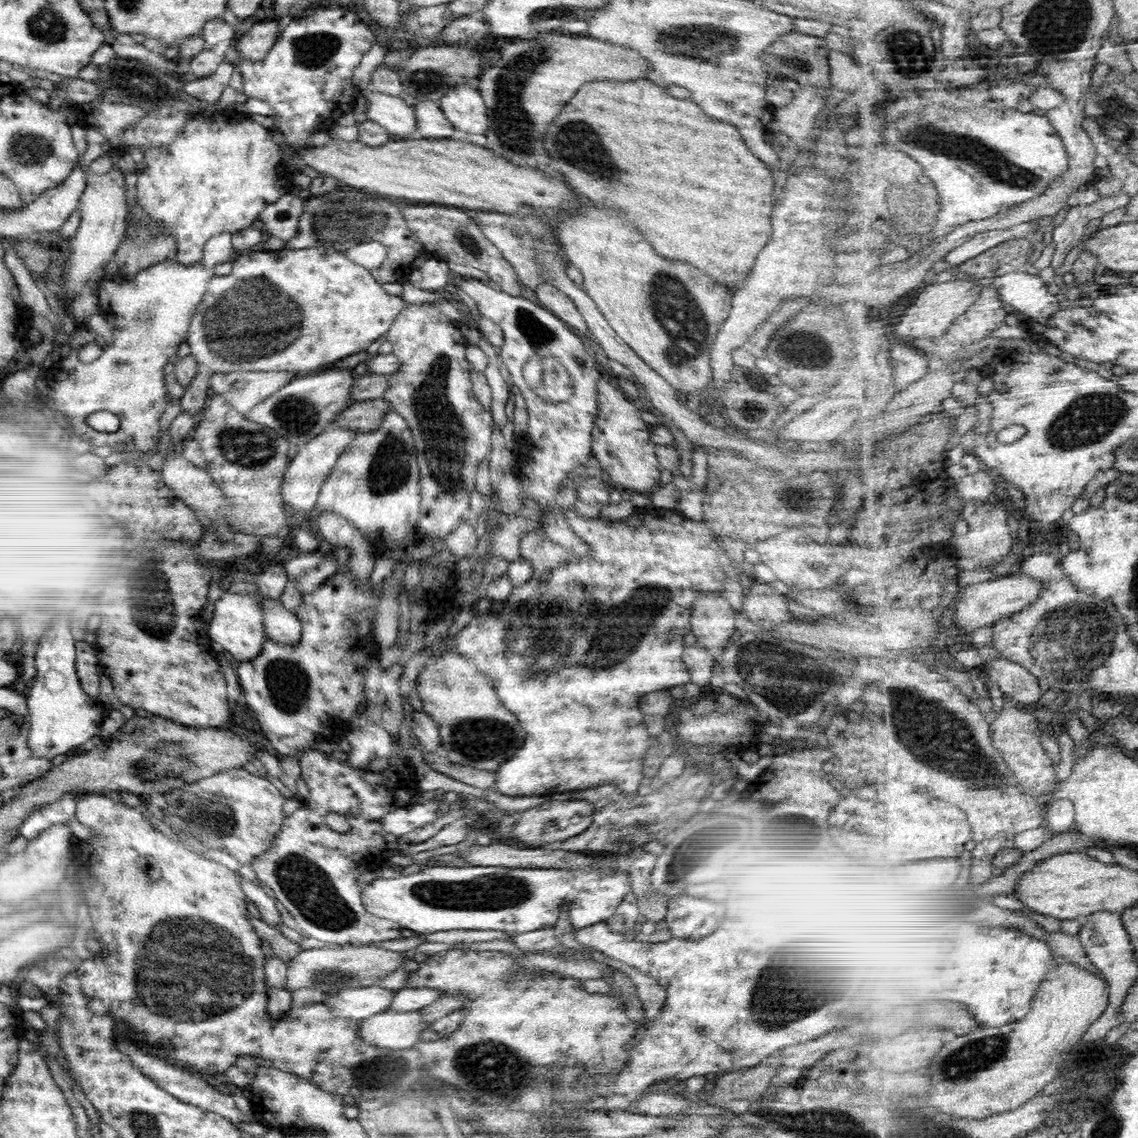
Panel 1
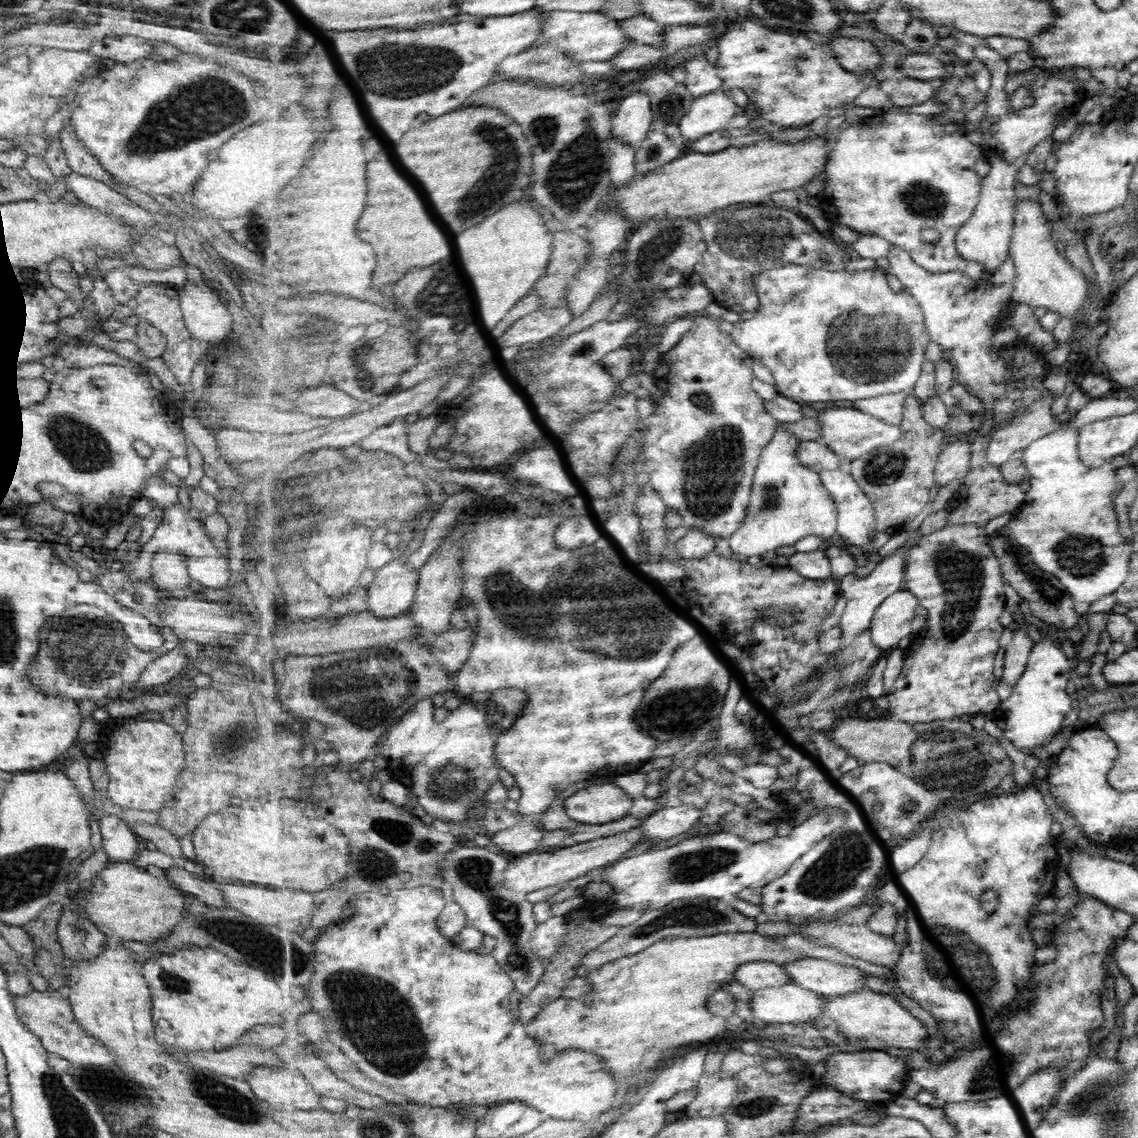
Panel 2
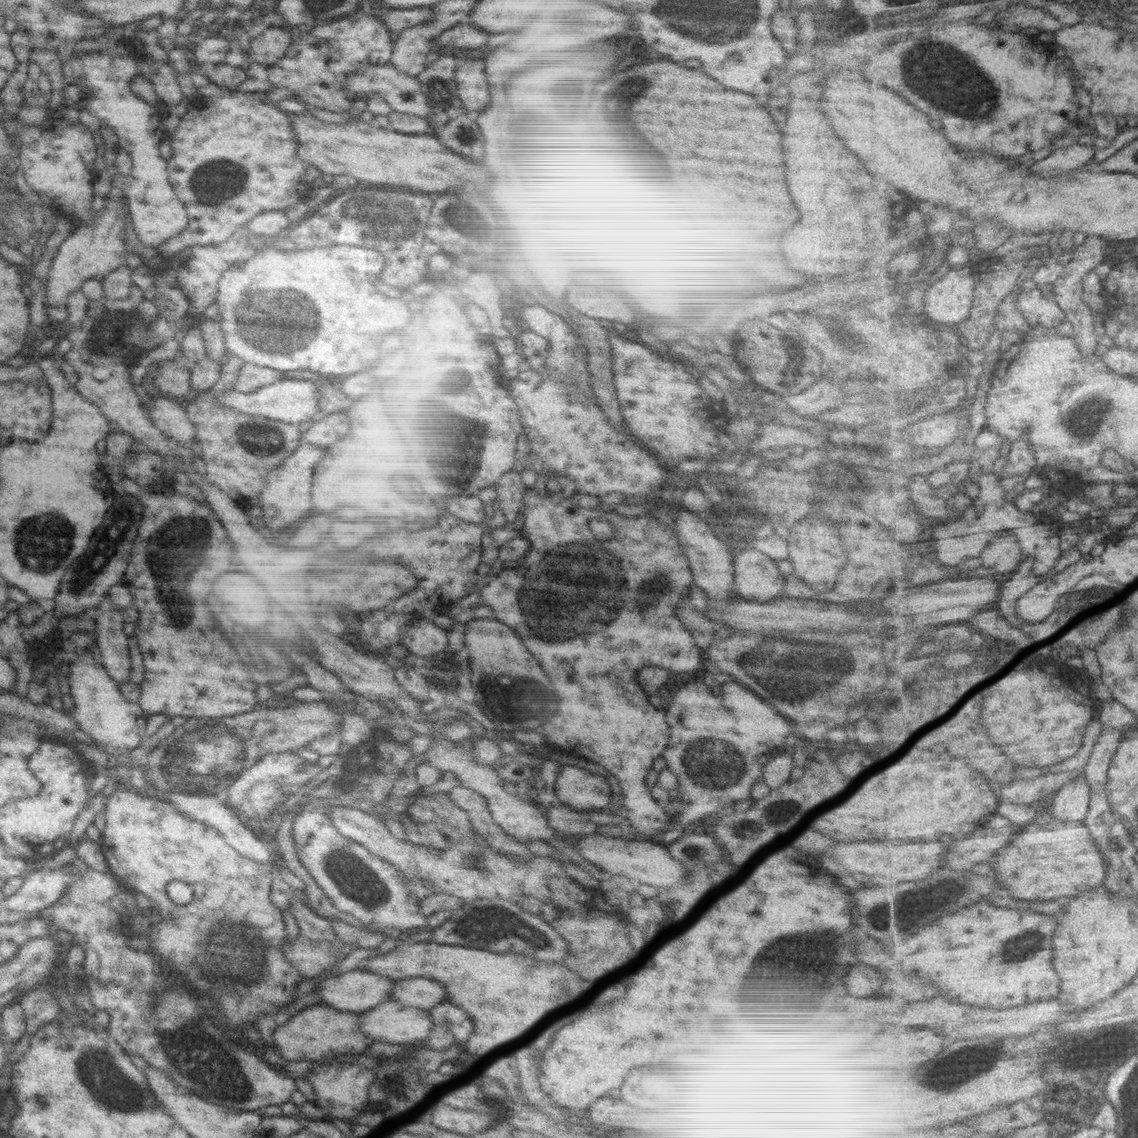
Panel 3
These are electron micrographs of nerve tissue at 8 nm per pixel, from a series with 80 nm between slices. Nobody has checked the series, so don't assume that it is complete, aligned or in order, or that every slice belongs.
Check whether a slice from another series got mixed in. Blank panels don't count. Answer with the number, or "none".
none

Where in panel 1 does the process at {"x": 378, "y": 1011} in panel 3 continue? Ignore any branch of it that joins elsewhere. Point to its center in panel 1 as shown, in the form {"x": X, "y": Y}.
{"x": 399, "y": 1030}

